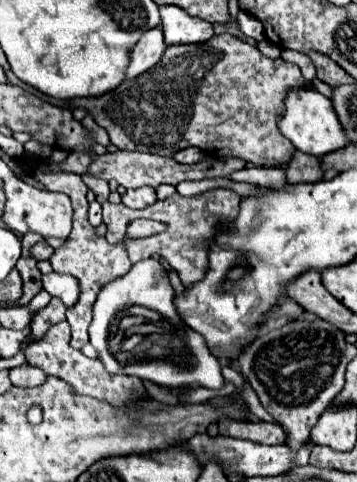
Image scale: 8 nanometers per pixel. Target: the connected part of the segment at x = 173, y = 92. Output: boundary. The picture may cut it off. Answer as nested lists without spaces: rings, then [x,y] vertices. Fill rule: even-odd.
[[[219,34],[219,36],[213,36],[211,40],[203,42],[203,44],[187,44],[187,46],[167,46],[163,58],[157,62],[157,66],[153,66],[149,72],[141,74],[139,78],[133,78],[133,80],[125,80],[123,84],[119,84],[115,90],[107,92],[107,94],[101,94],[101,96],[95,96],[95,98],[79,98],[79,100],[71,100],[69,102],[69,108],[75,108],[75,106],[85,106],[93,116],[95,120],[109,132],[109,138],[111,138],[111,144],[115,144],[117,148],[121,150],[137,150],[137,152],[151,152],[151,154],[159,154],[159,156],[173,156],[175,152],[183,150],[185,148],[185,140],[189,146],[195,146],[195,148],[201,148],[213,156],[219,156],[221,158],[221,146],[223,146],[223,156],[225,158],[241,158],[249,164],[255,164],[255,166],[281,166],[285,162],[289,162],[291,154],[295,152],[295,148],[291,146],[291,142],[287,142],[287,138],[283,138],[283,134],[277,130],[277,114],[283,110],[283,94],[293,88],[293,86],[305,86],[305,78],[301,76],[301,70],[299,66],[295,64],[287,64],[283,62],[281,58],[277,60],[271,60],[267,56],[263,56],[257,46],[251,46],[231,34]]]

